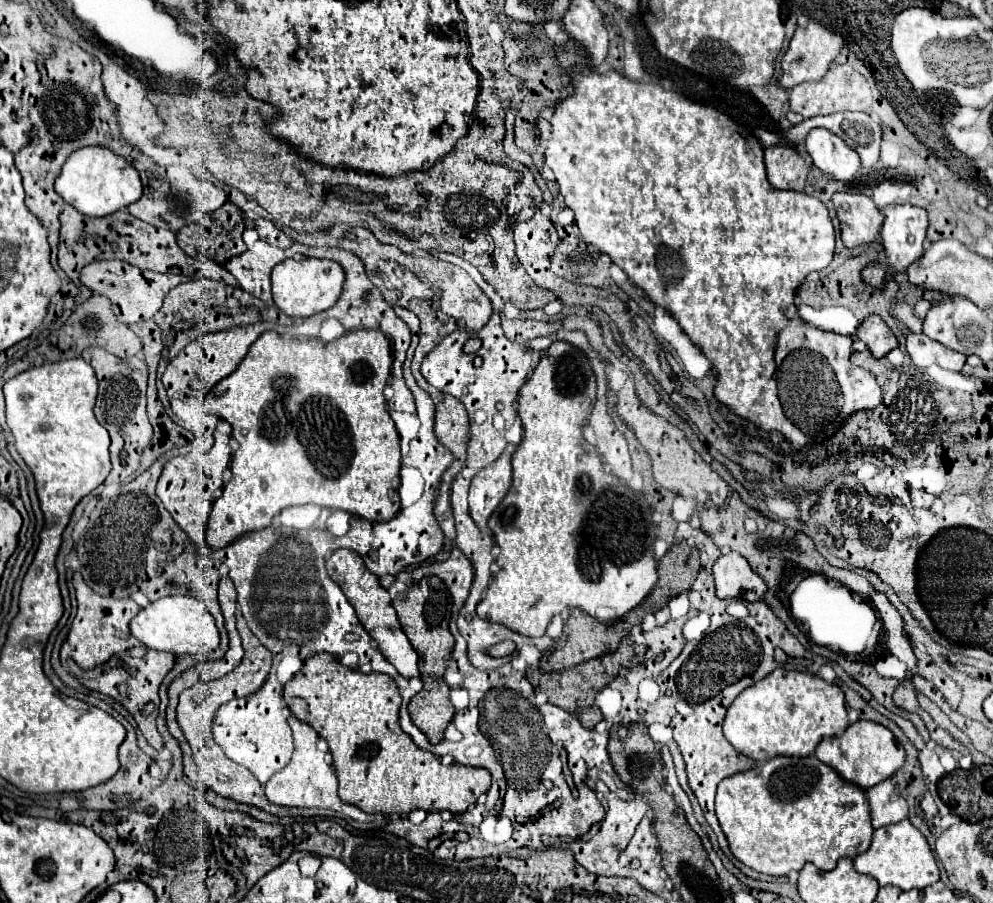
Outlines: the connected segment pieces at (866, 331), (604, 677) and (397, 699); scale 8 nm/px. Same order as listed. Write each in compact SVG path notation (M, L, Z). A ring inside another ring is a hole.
M869 316L867 320L863 320L857 330L857 336L859 336L859 340L863 340L869 346L869 350L875 358L883 358L887 352L891 352L899 346L897 336L891 332L891 328L879 316Z
M621 642L621 646L617 648L617 652L613 654L607 654L607 656L601 656L601 658L595 658L595 660L589 660L589 662L583 662L579 666L573 668L573 676L571 672L559 672L559 674L549 674L549 672L543 672L541 668L529 668L527 670L527 678L529 682L533 684L533 688L537 692L545 692L549 702L567 710L571 716L575 716L581 726L585 728L593 728L597 722L601 722L601 710L599 708L593 708L593 700L595 700L595 694L605 688L617 674L619 670L627 670L635 664L639 664L643 660L643 654L645 654L645 648L637 646L633 648L633 642Z
M315 654L305 660L303 668L285 684L285 704L289 706L291 714L301 722L311 724L321 738L327 740L333 766L339 778L339 796L343 802L349 802L363 812L381 812L381 814L409 814L417 808L421 810L449 810L453 814L463 814L477 798L489 790L491 774L487 768L451 764L445 766L441 760L421 750L411 736L407 736L399 728L399 708L401 708L401 692L395 680L381 672L361 672L347 668L339 662L339 658L331 654Z

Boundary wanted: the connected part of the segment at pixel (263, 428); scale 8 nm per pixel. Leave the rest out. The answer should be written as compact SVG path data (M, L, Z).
M273 330L263 332L251 344L247 356L237 366L237 370L231 376L223 378L219 384L215 384L211 388L211 392L205 396L205 410L209 414L215 414L215 416L227 420L233 426L233 432L231 432L233 438L239 442L239 450L233 454L233 462L231 462L233 476L225 484L223 494L213 502L213 512L211 512L209 522L207 522L205 534L207 534L209 546L223 548L223 546L231 544L237 536L243 536L245 532L261 530L267 524L271 524L271 520L277 512L281 512L287 506L295 506L295 504L319 504L319 506L333 508L333 510L345 510L353 516L373 520L373 522L395 518L397 512L401 510L401 504L399 504L401 450L399 450L399 434L397 434L395 422L391 420L389 412L385 410L385 396L383 396L383 388L389 380L391 366L393 366L391 340L387 334L383 334L379 330L351 330L351 332L345 332L341 338L331 340L331 342L323 342L319 338L303 338L303 340L301 338L285 338Z

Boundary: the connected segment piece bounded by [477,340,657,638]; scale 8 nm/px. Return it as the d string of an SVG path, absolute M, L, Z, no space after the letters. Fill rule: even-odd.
M555 340L549 346L545 358L541 358L541 362L539 362L539 368L533 370L531 378L525 382L525 386L519 392L517 412L519 412L519 418L523 420L523 430L525 432L523 432L523 440L521 440L519 448L513 454L513 484L511 484L511 490L507 492L507 498L503 498L499 508L489 518L489 528L495 536L497 546L501 548L501 552L495 560L499 564L499 572L493 576L493 582L489 584L483 600L477 604L477 614L483 620L499 622L499 624L523 634L523 636L533 636L533 638L543 636L551 618L555 614L561 614L567 606L581 608L583 612L589 612L593 618L597 618L601 622L615 622L617 618L623 618L627 612L631 612L637 604L641 604L641 600L657 584L657 562L655 562L655 548L653 548L653 544L657 540L657 534L655 534L657 526L651 520L651 514L653 514L651 506L643 500L641 494L633 492L617 476L603 470L603 462L601 462L597 450L591 444L587 444L587 440L583 438L583 432L581 432L583 426L587 424L589 410L595 404L595 392L597 392L597 384L595 384L595 374L593 374L589 358L579 348L575 348L573 344L569 344L565 340Z

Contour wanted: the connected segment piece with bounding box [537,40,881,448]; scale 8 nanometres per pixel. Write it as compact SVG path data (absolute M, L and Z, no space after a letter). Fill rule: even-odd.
M567 40L565 46L559 46L557 50L575 52L579 56L577 60L579 70L577 72L569 70L573 92L565 100L557 102L555 112L549 120L539 118L537 122L539 144L545 148L545 164L553 170L559 184L559 192L565 198L565 204L575 212L575 224L581 230L581 238L597 246L601 252L607 252L611 260L619 268L623 268L623 272L631 278L631 282L645 290L651 302L667 308L677 318L679 326L691 338L691 342L697 344L705 352L705 356L713 362L713 368L719 374L719 382L715 386L715 398L727 404L735 414L755 422L759 428L767 432L773 430L781 432L795 448L821 442L823 438L833 434L835 426L841 424L843 418L849 416L849 412L875 408L875 404L879 404L881 400L881 388L877 386L871 372L849 364L851 346L853 346L851 336L825 332L821 328L805 324L803 320L799 320L793 302L801 280L813 270L823 270L833 258L835 232L825 204L805 192L777 190L775 186L771 186L765 176L763 146L759 144L759 140L751 138L750 132L745 134L744 130L741 130L741 125L733 122L727 114L719 112L717 108L693 102L679 92L661 88L659 84L629 80L625 74L613 68L607 72L599 72L593 64L589 64L587 52L583 52L583 48L575 44L575 40Z

